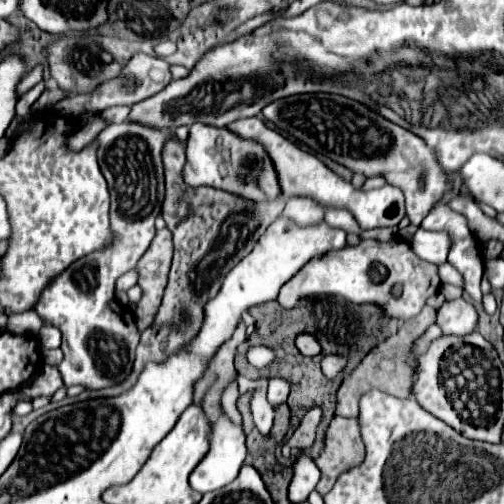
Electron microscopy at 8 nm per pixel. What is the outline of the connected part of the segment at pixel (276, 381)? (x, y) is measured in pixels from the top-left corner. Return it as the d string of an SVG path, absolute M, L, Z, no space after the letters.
M271 378L269 390L267 390L269 404L273 404L273 406L283 404L283 402L287 402L287 396L289 396L289 382L283 378Z

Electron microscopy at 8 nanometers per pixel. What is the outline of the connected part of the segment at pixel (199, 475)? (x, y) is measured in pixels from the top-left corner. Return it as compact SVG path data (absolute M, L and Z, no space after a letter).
M223 412L217 422L211 424L211 434L209 434L209 450L203 456L203 462L199 462L195 466L195 470L189 476L189 484L193 490L205 494L205 492L213 492L219 490L223 486L227 486L229 482L233 482L239 474L239 468L243 466L247 448L245 448L245 434L243 428L239 424L233 424L229 420L229 416Z

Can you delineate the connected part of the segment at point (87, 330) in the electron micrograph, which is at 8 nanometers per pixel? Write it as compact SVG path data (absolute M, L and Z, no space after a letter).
M131 122L111 124L97 136L97 142L101 144L97 152L101 172L111 194L109 216L115 230L115 244L73 262L45 288L35 306L35 312L63 334L65 358L57 368L65 386L83 386L87 390L119 384L133 370L139 330L131 308L125 308L115 298L115 280L137 264L137 258L141 258L153 240L155 218L161 212L165 196L161 152L167 142L167 130L143 128Z

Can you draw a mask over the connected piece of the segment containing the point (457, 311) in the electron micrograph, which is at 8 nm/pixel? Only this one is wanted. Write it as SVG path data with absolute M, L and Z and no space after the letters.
M463 298L443 302L443 306L437 308L435 324L443 330L443 334L467 334L477 326L477 312Z

